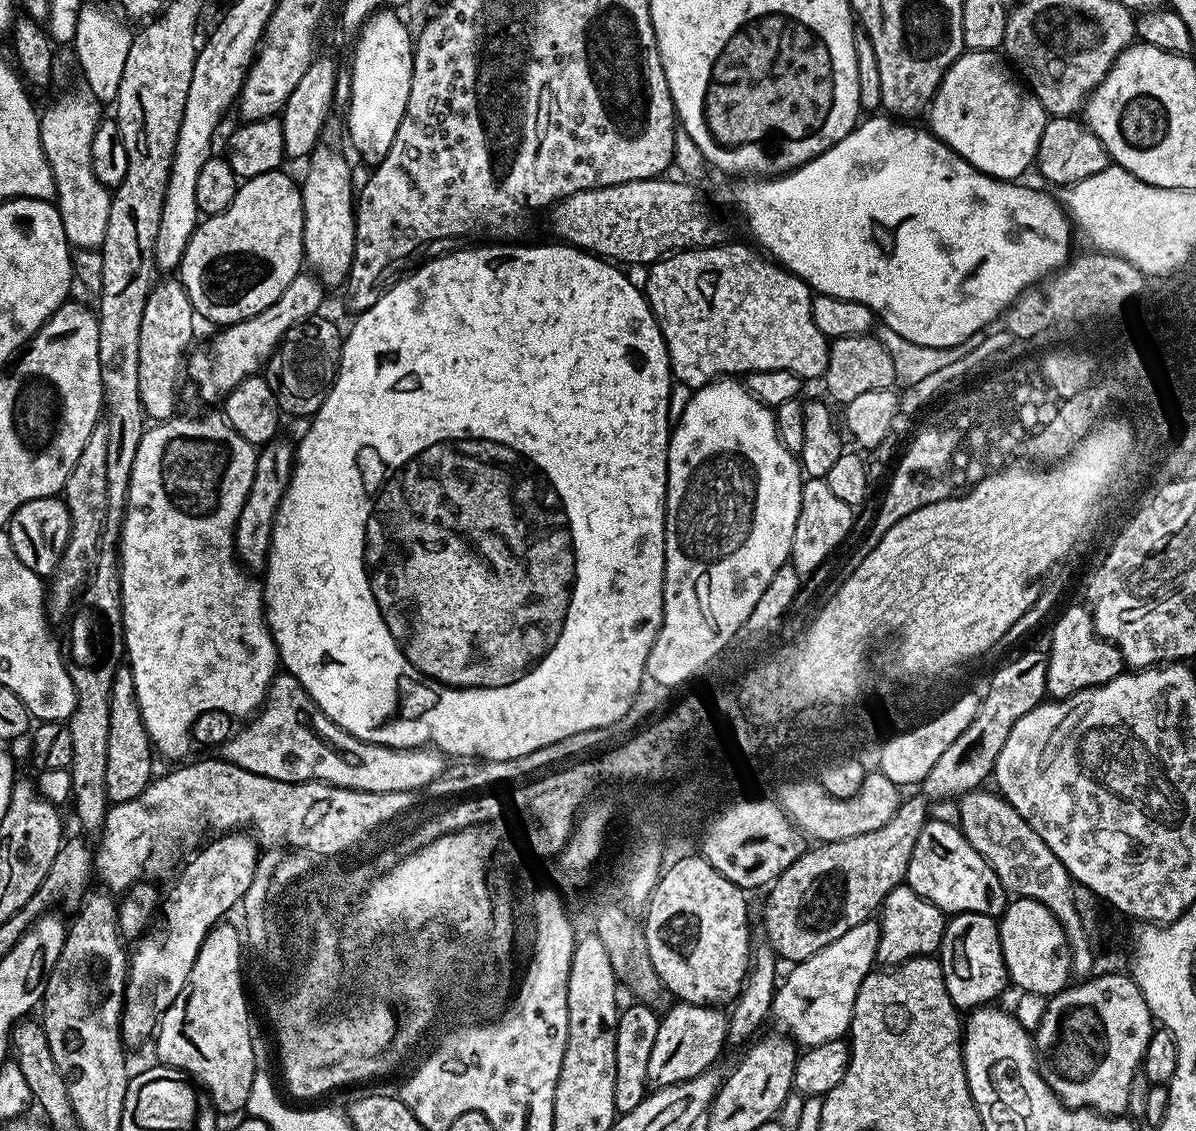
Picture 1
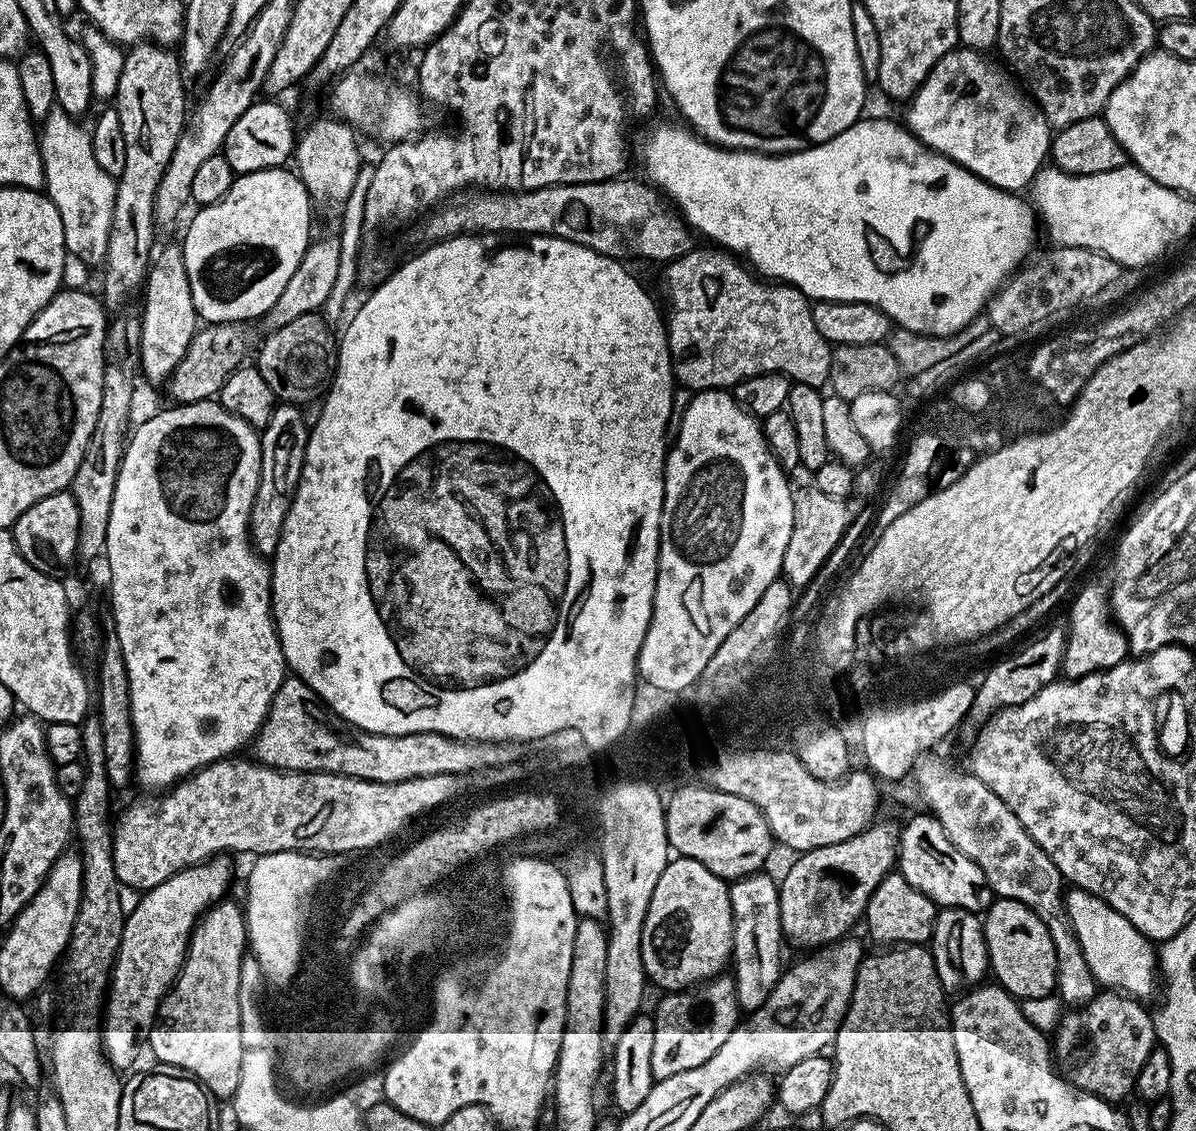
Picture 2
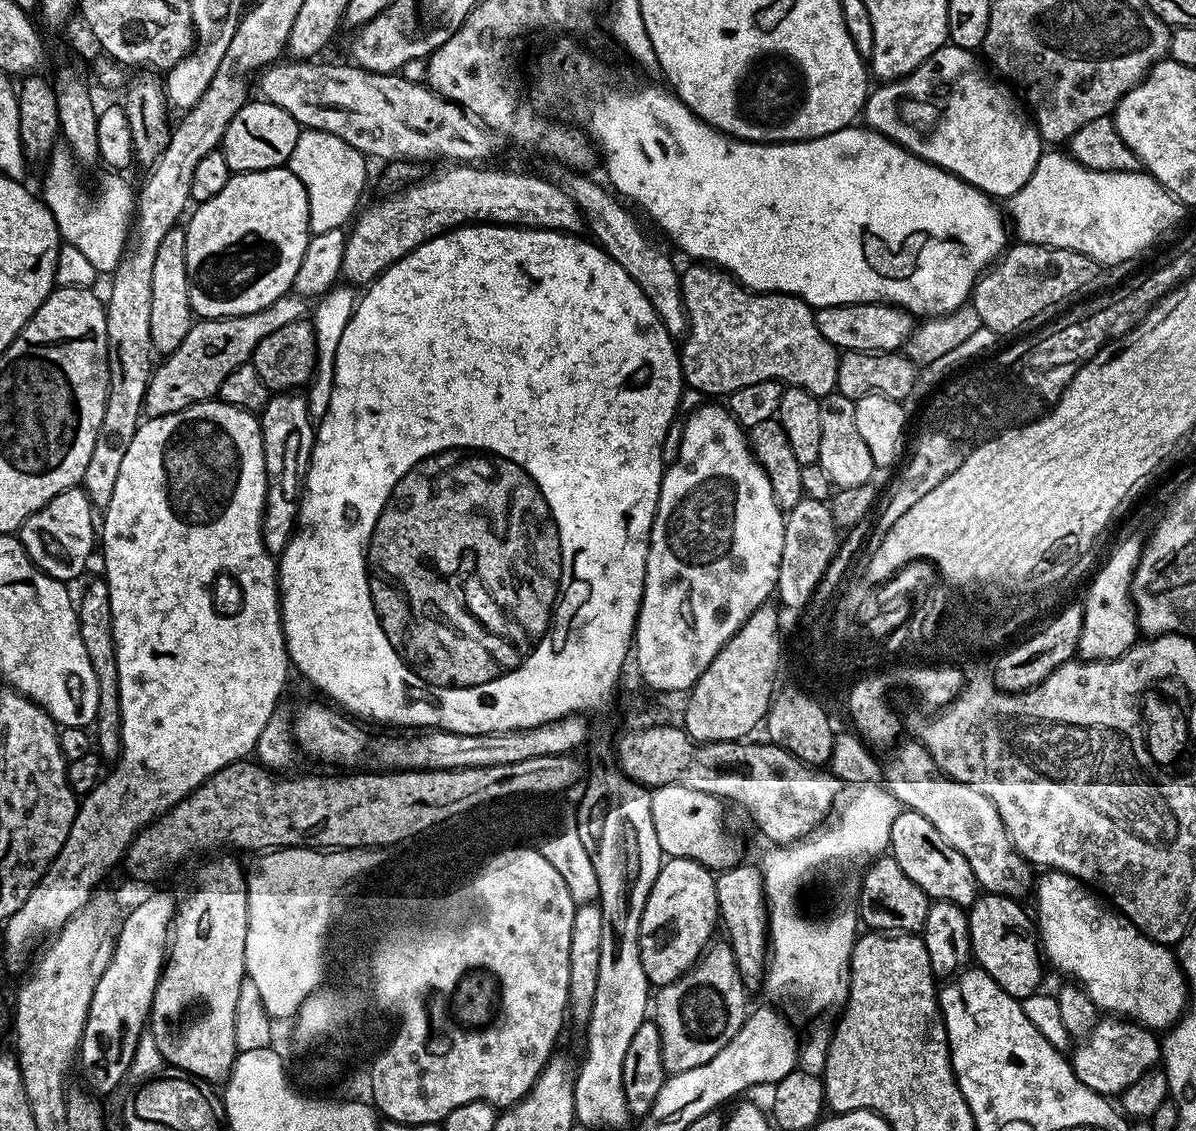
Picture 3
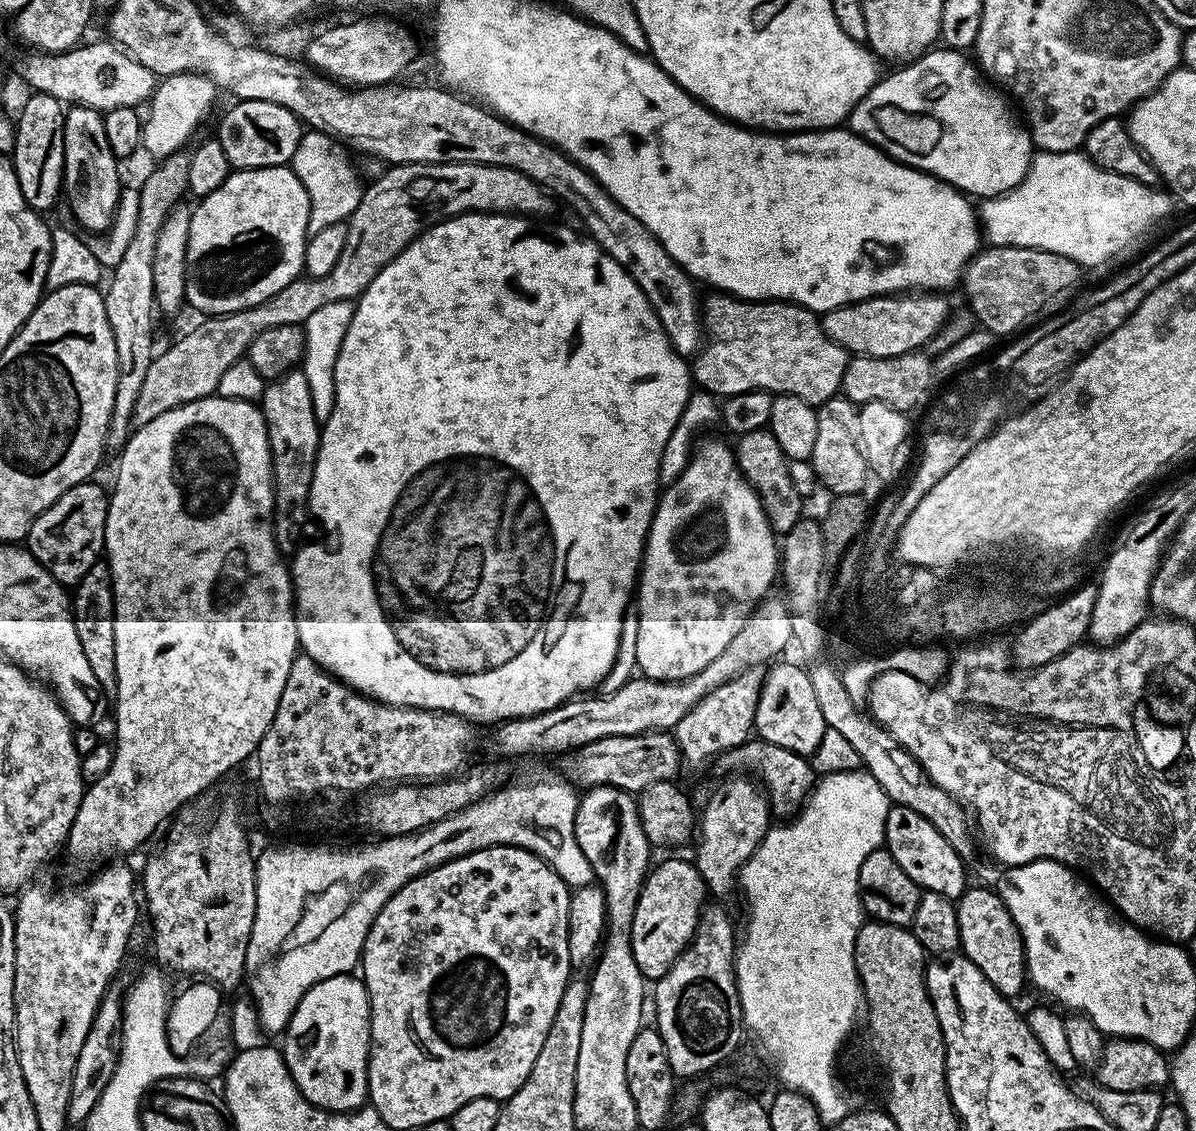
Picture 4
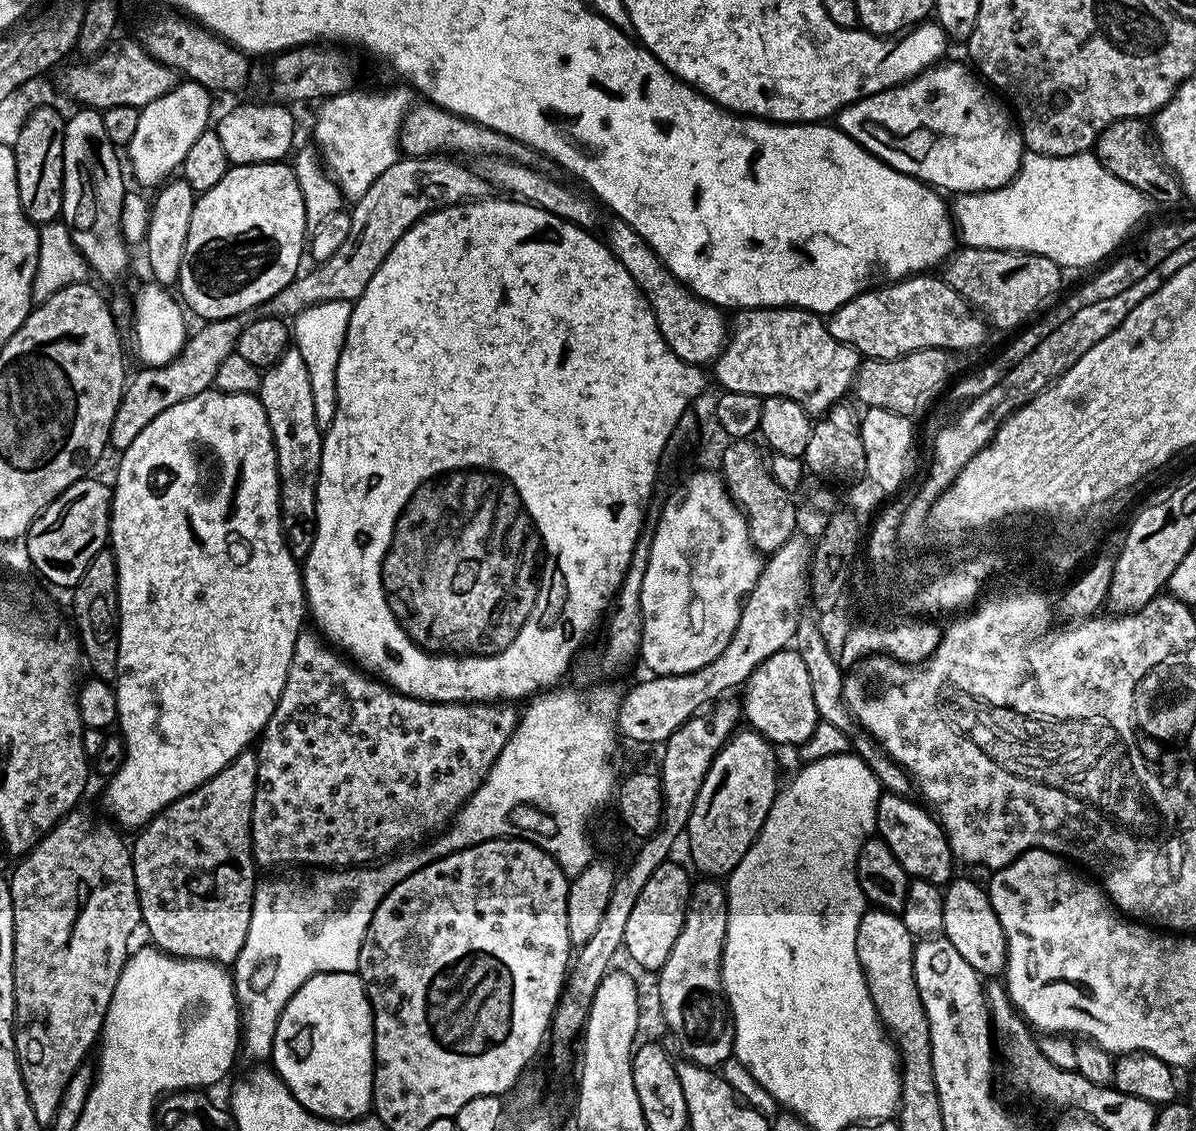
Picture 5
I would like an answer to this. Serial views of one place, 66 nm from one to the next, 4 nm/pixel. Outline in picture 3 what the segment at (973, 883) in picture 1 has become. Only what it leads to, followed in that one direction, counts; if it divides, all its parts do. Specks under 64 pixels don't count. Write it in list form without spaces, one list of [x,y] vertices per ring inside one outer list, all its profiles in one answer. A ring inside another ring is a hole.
[[[901,810],[898,818],[894,818],[894,826],[890,830],[890,855],[906,870],[906,878],[914,882],[933,901],[945,900],[951,904],[971,906],[978,895],[976,876],[970,870],[970,862],[922,818],[922,814]]]

